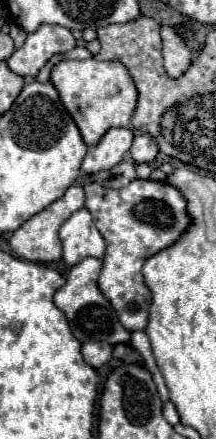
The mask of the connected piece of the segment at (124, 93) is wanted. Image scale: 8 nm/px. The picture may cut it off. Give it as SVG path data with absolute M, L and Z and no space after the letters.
M60 61L52 69L52 85L58 89L60 99L68 113L74 117L86 145L96 145L100 137L112 127L128 127L138 103L138 89L128 69L120 61Z

